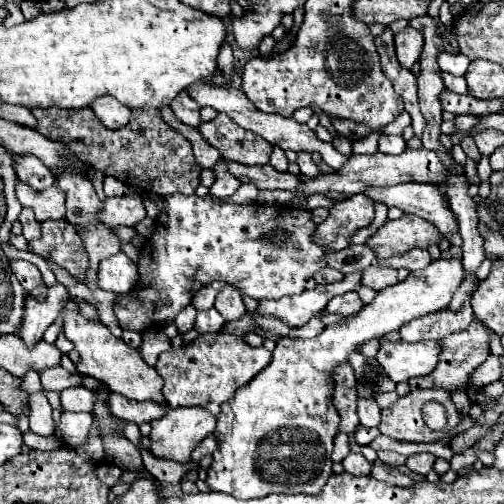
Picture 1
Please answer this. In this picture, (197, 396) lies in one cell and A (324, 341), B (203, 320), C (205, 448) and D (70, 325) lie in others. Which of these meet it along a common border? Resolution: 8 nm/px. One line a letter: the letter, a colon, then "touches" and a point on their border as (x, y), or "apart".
A: touches (244, 385)
B: touches (209, 333)
C: apart
D: touches (161, 385)

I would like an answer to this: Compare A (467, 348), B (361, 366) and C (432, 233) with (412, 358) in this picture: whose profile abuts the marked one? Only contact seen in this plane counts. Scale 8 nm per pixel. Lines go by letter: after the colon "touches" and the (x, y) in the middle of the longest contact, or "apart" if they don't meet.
A: touches (435, 366)
B: touches (385, 373)
C: apart

